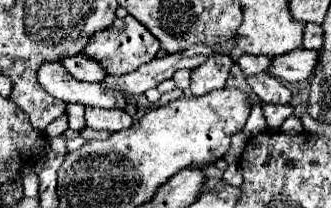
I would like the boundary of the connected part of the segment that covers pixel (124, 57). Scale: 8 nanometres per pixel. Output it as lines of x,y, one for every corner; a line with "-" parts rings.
125,16
123,20
115,18
109,28
95,32
81,54
97,60
107,74
121,76
121,74
129,74
137,70
145,62
151,62
157,56
157,52
159,52
159,40
133,16

